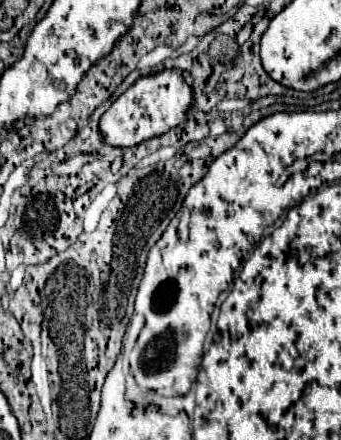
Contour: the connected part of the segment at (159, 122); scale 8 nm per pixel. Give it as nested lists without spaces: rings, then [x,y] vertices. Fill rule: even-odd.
[[[165,69],[157,75],[141,77],[133,83],[101,117],[101,133],[105,141],[115,147],[131,147],[161,135],[185,119],[185,111],[191,105],[191,85],[183,79],[179,69]]]

